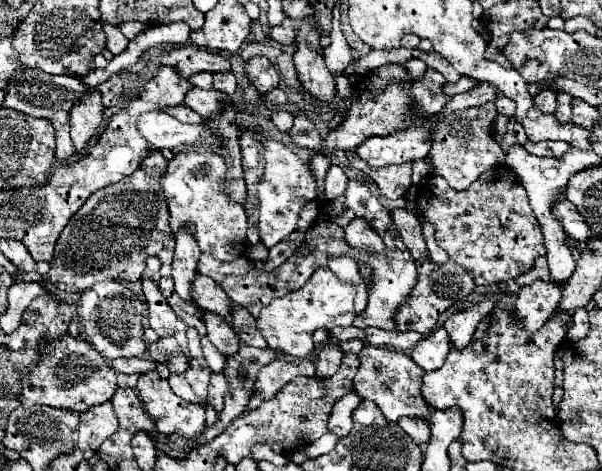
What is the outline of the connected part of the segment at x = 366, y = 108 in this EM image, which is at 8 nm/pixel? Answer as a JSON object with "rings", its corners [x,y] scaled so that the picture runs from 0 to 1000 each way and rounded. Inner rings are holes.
{"rings":[[[648,180],[635,202],[628,206],[615,206],[615,202],[591,202],[588,214],[585,214],[585,227],[578,231],[571,257],[565,261],[561,274],[548,278],[545,291],[538,295],[538,316],[528,321],[528,325],[518,325],[515,329],[515,359],[518,359],[518,376],[525,384],[525,397],[528,397],[528,418],[525,427],[535,423],[535,410],[538,410],[538,384],[542,384],[542,363],[545,355],[551,350],[551,329],[558,316],[588,316],[595,312],[598,304],[605,304],[611,291],[621,291],[621,287],[645,287],[658,274],[671,274],[678,270],[681,261],[688,257],[674,257],[668,244],[678,236],[681,227],[681,206],[671,206],[671,193],[658,180]]]}

